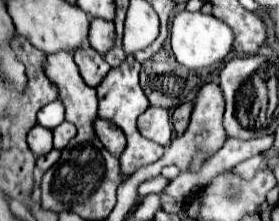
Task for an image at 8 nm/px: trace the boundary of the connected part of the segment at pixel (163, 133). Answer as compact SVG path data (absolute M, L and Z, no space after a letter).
M147 108L141 116L139 116L139 132L161 144L167 146L173 134L173 122L171 122L171 112L165 108Z

